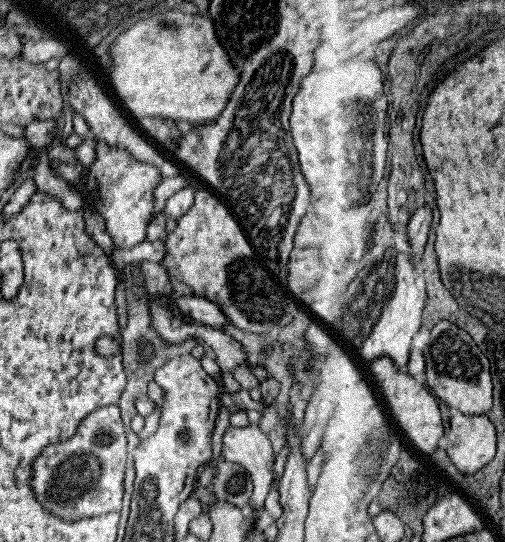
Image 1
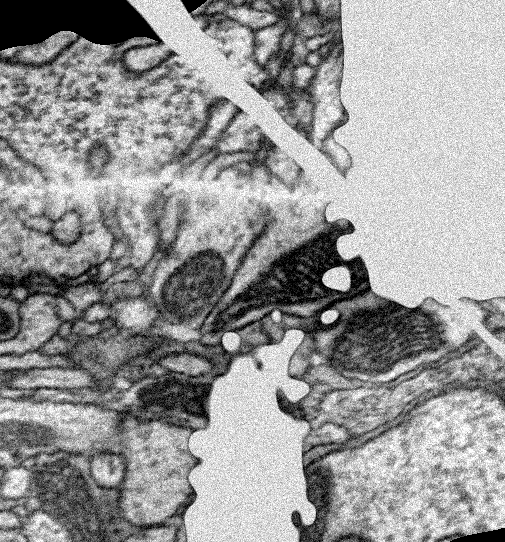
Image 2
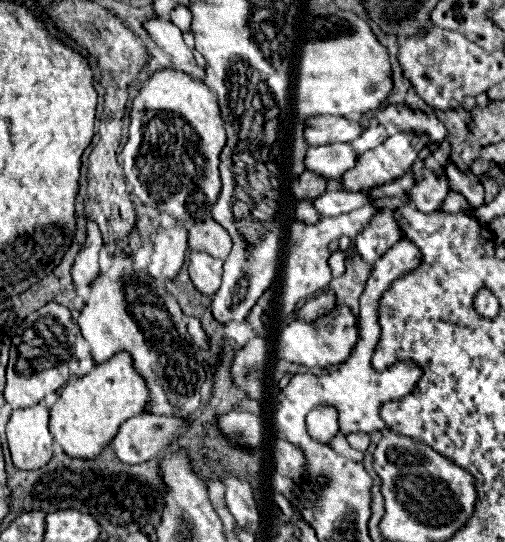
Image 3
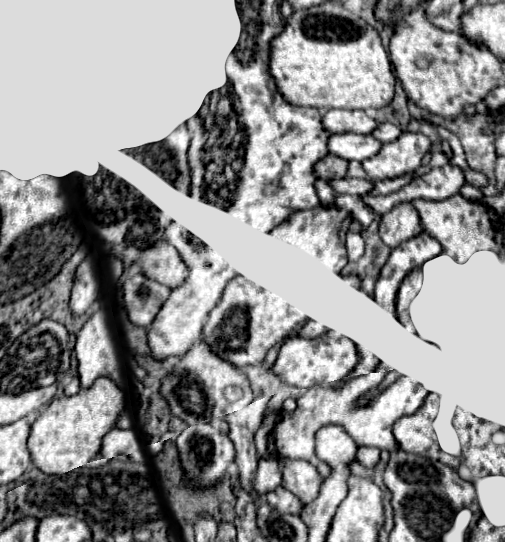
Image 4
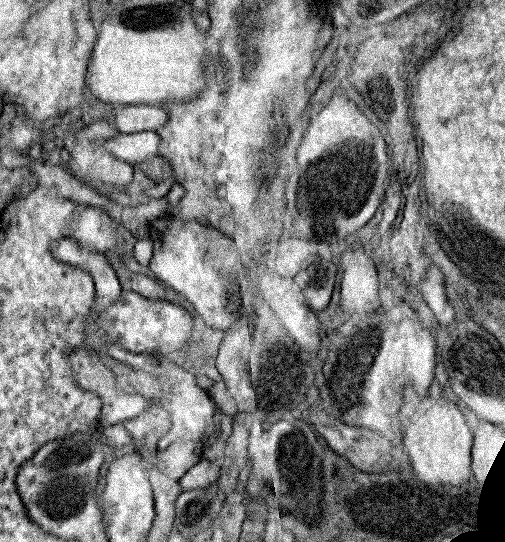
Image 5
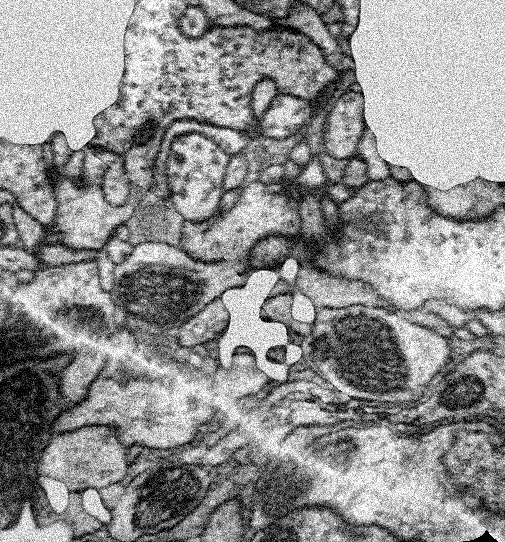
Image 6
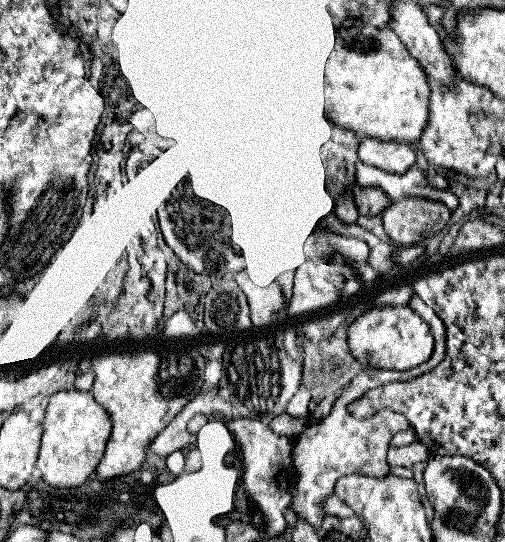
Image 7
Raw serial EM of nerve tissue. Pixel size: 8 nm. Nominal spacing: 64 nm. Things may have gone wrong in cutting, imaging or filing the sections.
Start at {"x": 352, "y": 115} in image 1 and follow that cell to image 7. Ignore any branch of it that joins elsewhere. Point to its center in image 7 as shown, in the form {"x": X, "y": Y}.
{"x": 203, "y": 216}

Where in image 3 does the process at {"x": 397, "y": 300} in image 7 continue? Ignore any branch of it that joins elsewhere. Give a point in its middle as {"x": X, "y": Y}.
{"x": 319, "y": 306}

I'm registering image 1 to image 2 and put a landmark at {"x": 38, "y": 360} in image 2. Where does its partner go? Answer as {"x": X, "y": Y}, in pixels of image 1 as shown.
{"x": 284, "y": 458}

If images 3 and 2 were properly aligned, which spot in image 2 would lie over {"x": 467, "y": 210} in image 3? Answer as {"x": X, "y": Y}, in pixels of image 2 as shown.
{"x": 256, "y": 28}

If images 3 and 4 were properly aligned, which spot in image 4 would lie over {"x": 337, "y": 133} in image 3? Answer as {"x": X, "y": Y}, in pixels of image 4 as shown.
{"x": 348, "y": 125}

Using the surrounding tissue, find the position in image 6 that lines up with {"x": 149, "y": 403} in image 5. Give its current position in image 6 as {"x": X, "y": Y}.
{"x": 100, "y": 177}

